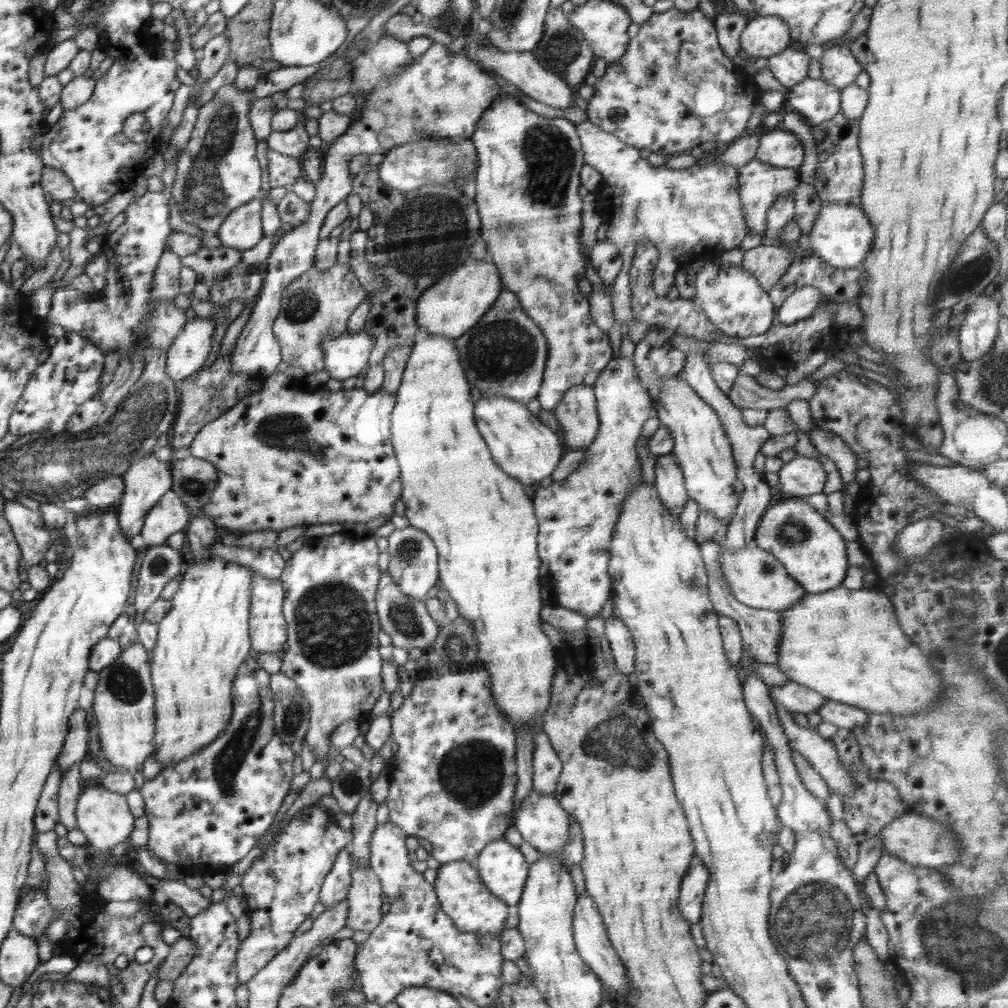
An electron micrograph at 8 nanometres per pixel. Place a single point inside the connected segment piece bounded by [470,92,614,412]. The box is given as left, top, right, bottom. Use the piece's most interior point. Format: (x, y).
(528, 177)

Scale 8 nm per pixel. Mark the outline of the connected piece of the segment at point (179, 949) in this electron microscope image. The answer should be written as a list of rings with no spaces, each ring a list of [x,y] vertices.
[[[180,938],[170,945],[170,951],[164,962],[158,968],[158,982],[161,980],[176,980],[188,966],[193,955],[196,955],[196,944],[189,938]]]

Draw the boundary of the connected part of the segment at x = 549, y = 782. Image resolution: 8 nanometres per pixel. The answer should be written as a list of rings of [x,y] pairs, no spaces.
[[[538,732],[533,739],[532,756],[533,790],[540,794],[554,795],[562,770],[562,761],[553,749],[546,733]]]

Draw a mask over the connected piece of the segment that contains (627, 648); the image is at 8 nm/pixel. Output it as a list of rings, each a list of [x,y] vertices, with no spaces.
[[[611,615],[605,620],[605,637],[617,670],[621,674],[633,674],[635,661],[635,644],[630,629],[622,623],[622,619]]]

